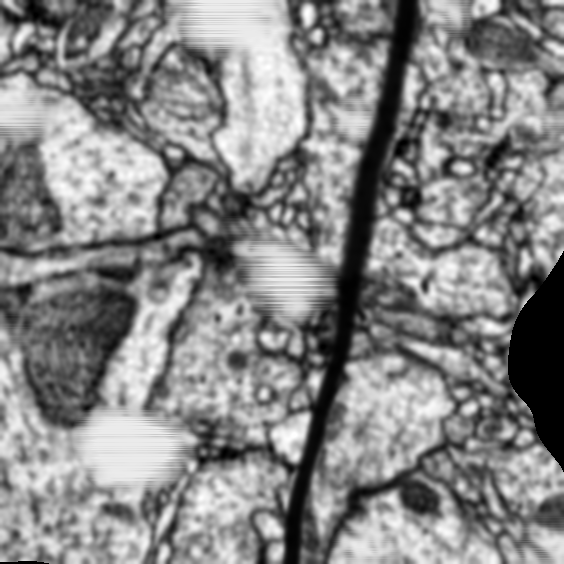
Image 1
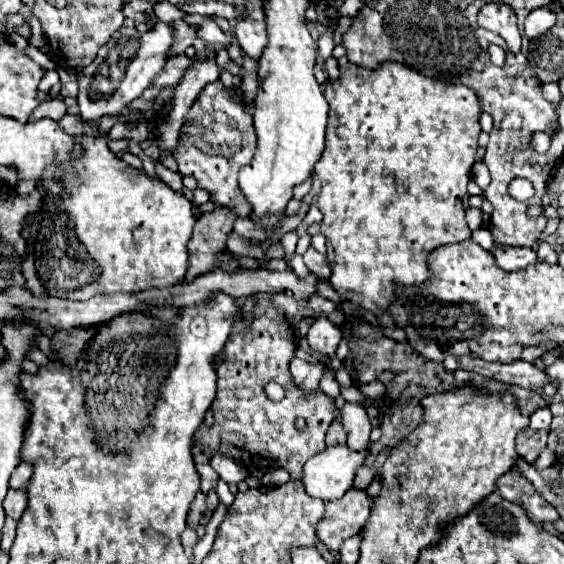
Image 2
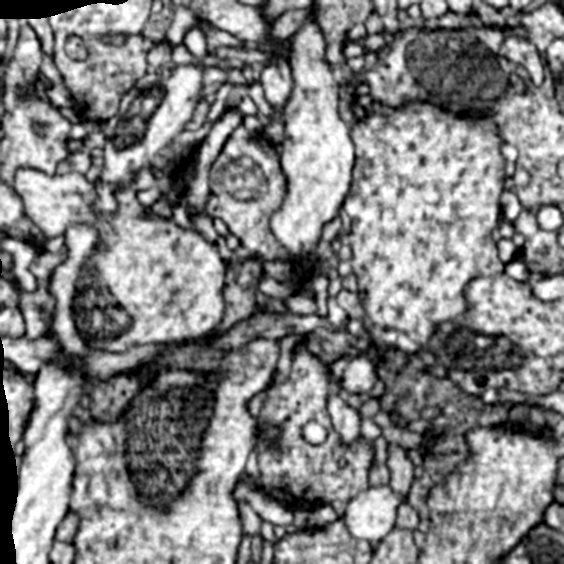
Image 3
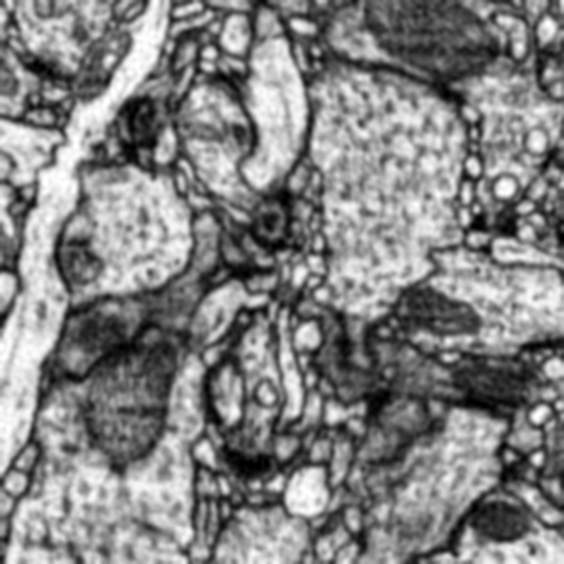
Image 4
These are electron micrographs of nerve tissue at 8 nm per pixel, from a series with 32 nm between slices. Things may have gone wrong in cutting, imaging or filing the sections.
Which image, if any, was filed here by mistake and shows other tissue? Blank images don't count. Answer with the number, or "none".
none

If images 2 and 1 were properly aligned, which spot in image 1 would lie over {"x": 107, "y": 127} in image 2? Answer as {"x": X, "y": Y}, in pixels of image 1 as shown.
{"x": 80, "y": 82}

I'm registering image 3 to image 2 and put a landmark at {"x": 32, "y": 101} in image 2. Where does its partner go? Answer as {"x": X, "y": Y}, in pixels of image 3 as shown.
{"x": 58, "y": 155}

